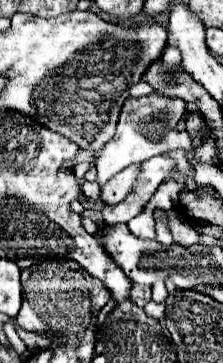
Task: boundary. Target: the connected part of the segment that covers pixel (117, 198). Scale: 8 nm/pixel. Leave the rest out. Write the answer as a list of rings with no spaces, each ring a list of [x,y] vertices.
[[[133,164],[133,166],[129,166],[129,170],[123,170],[123,174],[113,176],[101,188],[101,200],[105,204],[117,204],[117,202],[121,202],[131,192],[131,186],[135,184],[137,174],[139,174],[139,166]]]

